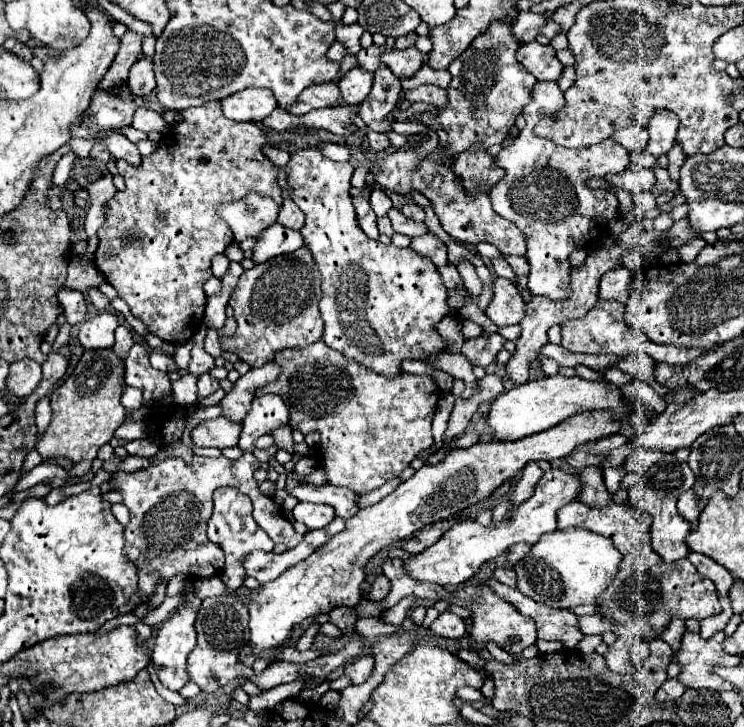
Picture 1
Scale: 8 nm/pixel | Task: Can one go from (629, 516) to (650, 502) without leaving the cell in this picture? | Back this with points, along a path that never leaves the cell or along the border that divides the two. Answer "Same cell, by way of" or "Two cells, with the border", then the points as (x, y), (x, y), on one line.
Two cells, with the border (630, 504), (642, 511), (646, 511), (652, 518), (650, 527), (651, 546), (665, 562), (673, 563), (674, 561), (687, 558)

